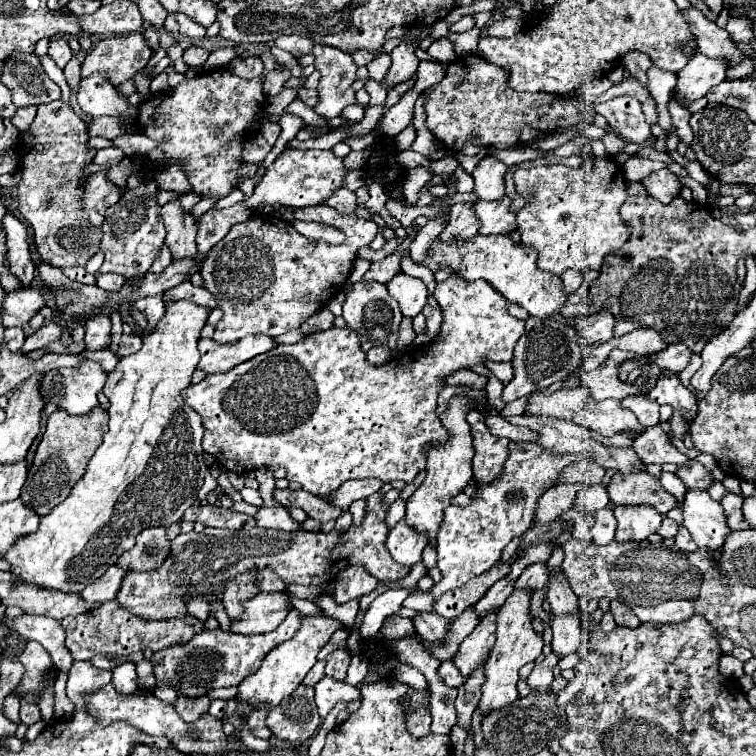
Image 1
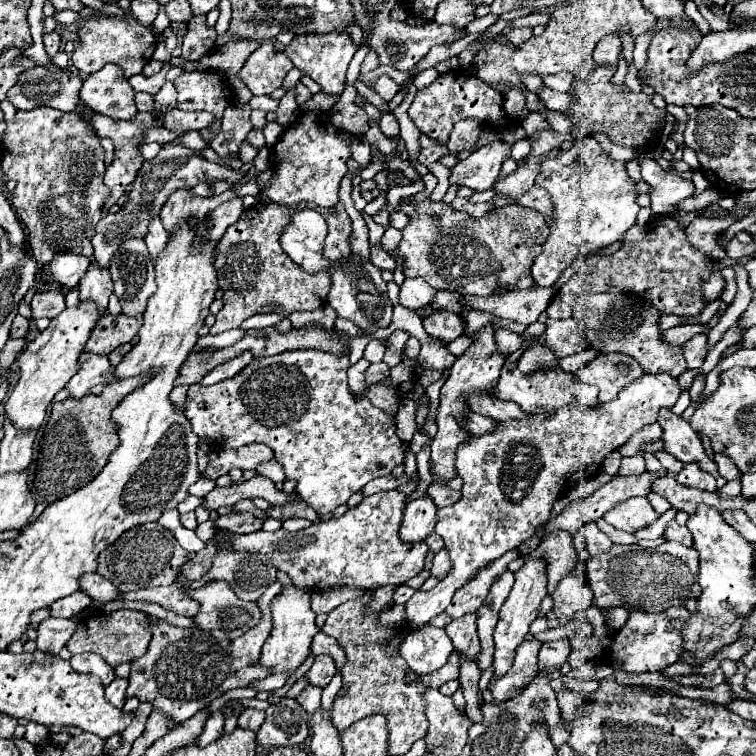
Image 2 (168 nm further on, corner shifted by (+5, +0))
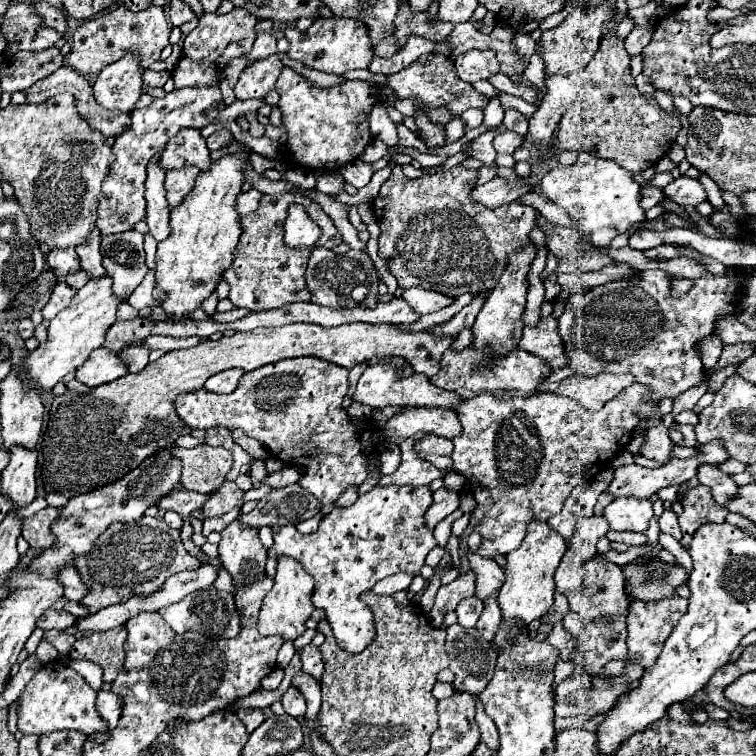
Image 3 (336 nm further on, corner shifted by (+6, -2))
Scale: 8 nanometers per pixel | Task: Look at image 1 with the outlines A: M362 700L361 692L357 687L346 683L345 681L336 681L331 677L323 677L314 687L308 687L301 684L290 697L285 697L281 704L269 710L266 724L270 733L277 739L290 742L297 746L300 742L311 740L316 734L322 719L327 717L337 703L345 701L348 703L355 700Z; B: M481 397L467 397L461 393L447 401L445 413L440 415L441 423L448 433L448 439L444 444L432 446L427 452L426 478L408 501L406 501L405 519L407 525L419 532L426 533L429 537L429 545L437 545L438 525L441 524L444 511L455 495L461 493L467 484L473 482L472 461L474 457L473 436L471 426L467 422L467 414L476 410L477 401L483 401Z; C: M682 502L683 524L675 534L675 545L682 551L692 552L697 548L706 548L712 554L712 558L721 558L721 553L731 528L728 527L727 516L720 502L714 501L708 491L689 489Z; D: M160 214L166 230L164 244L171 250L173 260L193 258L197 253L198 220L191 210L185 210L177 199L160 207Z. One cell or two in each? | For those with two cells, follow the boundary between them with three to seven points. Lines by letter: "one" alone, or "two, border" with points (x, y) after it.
A: two, border (314, 687), (313, 699), (316, 711), (322, 718)
B: one
C: two, border (682, 525), (688, 530), (692, 540), (698, 547)
D: one

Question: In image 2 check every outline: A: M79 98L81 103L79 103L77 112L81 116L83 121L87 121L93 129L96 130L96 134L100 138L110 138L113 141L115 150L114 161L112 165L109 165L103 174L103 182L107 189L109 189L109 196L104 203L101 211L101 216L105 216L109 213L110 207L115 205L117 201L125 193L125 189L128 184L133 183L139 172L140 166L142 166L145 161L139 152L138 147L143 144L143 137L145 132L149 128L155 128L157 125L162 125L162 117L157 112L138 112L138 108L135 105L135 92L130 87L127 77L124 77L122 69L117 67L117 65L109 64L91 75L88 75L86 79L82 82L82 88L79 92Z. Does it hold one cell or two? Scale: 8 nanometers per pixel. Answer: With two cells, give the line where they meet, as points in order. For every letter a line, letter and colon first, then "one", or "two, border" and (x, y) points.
A: two, border (81, 103), (84, 103), (96, 112), (117, 119), (127, 120), (138, 112)

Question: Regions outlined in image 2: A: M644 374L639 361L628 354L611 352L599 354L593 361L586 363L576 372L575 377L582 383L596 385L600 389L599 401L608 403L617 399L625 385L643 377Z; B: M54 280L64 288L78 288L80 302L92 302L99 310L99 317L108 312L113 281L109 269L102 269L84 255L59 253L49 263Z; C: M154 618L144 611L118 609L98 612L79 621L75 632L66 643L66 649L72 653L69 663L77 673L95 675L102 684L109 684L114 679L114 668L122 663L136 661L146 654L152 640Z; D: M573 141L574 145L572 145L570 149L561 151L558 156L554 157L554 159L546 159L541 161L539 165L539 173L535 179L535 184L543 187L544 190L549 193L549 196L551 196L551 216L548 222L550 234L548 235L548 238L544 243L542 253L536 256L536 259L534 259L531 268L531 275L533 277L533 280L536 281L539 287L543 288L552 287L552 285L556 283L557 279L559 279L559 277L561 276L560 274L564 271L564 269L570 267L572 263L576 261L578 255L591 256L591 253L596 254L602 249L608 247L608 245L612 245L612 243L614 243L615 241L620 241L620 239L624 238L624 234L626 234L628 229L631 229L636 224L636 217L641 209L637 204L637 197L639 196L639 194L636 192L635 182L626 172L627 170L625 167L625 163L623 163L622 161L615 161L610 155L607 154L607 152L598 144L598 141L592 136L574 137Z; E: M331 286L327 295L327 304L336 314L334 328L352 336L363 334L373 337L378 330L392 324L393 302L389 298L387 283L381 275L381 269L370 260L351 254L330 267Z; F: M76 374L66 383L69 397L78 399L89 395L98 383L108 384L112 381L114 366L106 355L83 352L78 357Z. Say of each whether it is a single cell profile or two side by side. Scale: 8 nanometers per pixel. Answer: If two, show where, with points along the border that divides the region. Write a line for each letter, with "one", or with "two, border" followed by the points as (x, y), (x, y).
A: one
B: two, border (92, 261), (77, 284), (78, 287)
C: two, border (72, 655), (85, 651), (95, 652), (113, 668)
D: one
E: two, border (339, 316), (347, 318), (362, 333)
F: one

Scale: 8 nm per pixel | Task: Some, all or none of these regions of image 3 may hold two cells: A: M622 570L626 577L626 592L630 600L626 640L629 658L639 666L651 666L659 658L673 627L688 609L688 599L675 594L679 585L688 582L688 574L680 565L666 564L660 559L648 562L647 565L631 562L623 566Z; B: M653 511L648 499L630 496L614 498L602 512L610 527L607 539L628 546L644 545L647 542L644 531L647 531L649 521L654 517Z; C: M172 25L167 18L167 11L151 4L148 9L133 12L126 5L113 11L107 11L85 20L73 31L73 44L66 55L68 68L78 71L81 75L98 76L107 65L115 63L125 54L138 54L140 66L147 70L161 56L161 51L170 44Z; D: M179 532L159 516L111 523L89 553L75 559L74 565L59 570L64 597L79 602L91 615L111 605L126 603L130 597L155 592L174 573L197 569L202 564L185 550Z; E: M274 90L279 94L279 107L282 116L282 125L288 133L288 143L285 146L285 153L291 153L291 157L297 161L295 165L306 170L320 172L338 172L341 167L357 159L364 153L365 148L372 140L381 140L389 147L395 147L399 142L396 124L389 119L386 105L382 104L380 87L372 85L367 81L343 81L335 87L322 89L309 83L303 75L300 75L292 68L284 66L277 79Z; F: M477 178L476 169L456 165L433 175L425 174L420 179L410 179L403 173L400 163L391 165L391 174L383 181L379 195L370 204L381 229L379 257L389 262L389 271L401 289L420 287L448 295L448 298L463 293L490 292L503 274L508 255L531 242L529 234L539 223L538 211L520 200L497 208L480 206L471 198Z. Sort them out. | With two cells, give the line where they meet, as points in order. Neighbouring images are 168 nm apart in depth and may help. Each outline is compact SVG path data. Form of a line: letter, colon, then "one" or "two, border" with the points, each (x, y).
A: two, border (675, 594), (660, 598), (657, 601), (643, 601), (636, 598), (630, 600)
B: two, border (610, 530), (640, 531), (643, 533)
C: one
D: two, border (74, 565), (79, 578), (87, 590), (79, 602)
E: two, border (381, 104), (378, 103), (370, 111), (369, 115), (369, 129), (373, 138)
F: one

